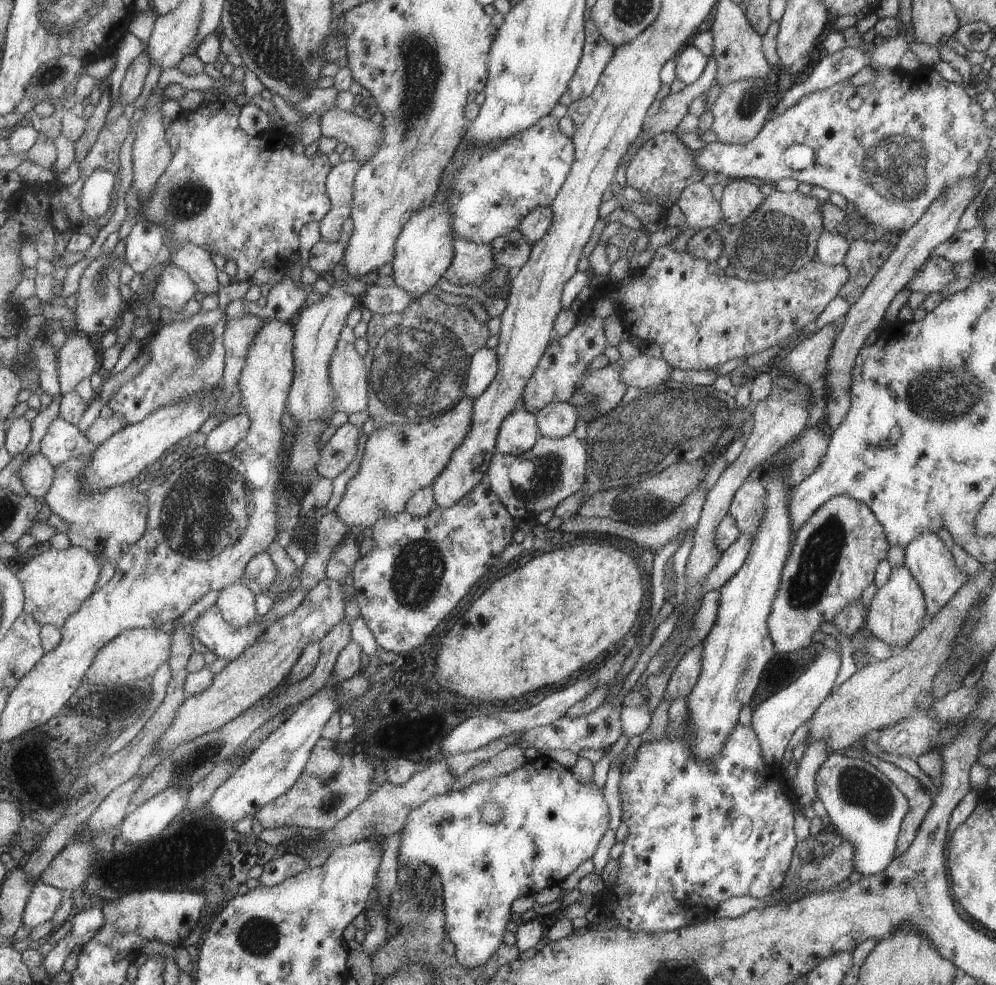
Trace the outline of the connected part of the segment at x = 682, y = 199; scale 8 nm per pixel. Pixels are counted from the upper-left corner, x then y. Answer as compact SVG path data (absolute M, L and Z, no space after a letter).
M702 181L691 183L684 188L676 204L686 216L686 224L682 229L713 227L720 220L724 220L721 202L716 202L712 189Z

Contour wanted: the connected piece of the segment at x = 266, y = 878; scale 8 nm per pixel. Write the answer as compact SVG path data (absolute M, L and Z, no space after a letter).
M283 854L277 859L266 862L263 872L259 877L259 884L266 887L274 887L283 883L286 879L309 869L306 859L297 854Z

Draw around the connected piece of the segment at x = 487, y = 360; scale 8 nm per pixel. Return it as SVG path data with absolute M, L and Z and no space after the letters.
M481 348L471 358L471 372L468 372L466 398L477 399L490 386L498 370L498 356L494 349Z

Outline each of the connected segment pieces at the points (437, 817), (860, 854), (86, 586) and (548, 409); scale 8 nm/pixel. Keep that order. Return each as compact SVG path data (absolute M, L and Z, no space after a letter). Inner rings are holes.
M531 755L527 763L523 767L517 768L514 772L506 774L504 776L498 776L492 780L484 780L483 782L476 782L464 790L454 790L446 792L446 794L434 796L418 806L408 814L408 822L406 826L402 828L402 836L400 836L400 848L398 854L398 860L400 860L399 866L411 866L414 870L419 866L425 864L432 868L432 872L436 872L440 876L441 886L444 887L444 904L446 904L446 928L448 928L448 938L451 940L451 944L456 947L456 960L459 960L460 966L464 968L478 968L478 966L486 966L488 960L492 958L492 955L502 947L502 936L506 933L506 924L510 922L510 906L516 898L520 896L530 896L542 888L548 888L552 886L552 874L556 872L556 882L562 882L566 876L570 876L584 860L592 858L592 854L596 852L598 848L598 842L602 838L602 834L608 830L608 808L606 808L606 802L604 802L604 796L602 796L602 789L600 789L594 782L590 784L582 784L578 782L578 779L567 767L560 766L560 764L548 755L536 756ZM488 802L496 802L502 806L502 820L498 824L488 824L486 820L482 820L482 808L488 804Z
M829 753L826 762L816 773L817 797L822 800L832 826L840 833L844 840L854 846L855 871L863 877L874 876L887 870L888 865L894 862L895 849L900 834L902 820L907 816L908 801L902 792L892 783L884 773L874 765L860 759L852 759L844 754Z
M70 545L65 550L50 550L36 555L26 562L17 575L24 583L26 603L24 612L32 614L34 620L41 627L50 625L61 629L67 620L79 611L86 600L96 588L96 582L100 578L100 566L98 556L88 552L88 549Z
M552 402L538 411L541 437L560 438L572 435L578 422L577 408L567 402Z

